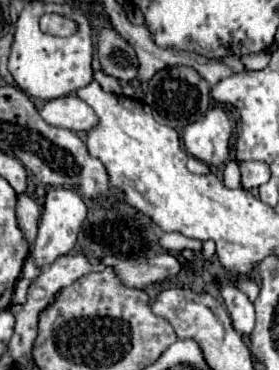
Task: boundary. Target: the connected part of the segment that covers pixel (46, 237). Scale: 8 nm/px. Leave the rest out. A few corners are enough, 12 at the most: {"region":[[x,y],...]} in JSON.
{"region":[[78,187],[46,193],[34,257],[70,253],[88,207]]}

